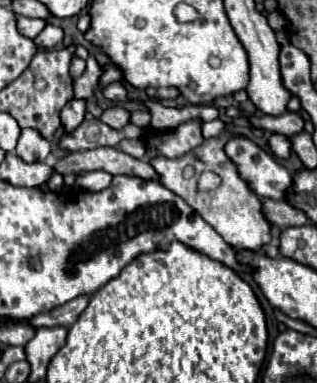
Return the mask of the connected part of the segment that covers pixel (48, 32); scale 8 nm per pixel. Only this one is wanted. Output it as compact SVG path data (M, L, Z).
M46 25L44 31L34 39L34 43L36 43L36 47L40 47L40 49L54 49L56 45L62 43L62 37L64 37L64 33L62 33L60 27L56 27L56 25Z

